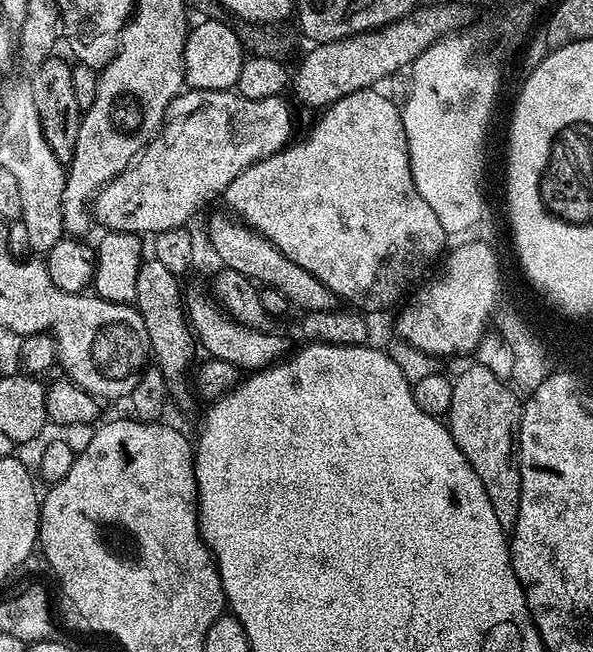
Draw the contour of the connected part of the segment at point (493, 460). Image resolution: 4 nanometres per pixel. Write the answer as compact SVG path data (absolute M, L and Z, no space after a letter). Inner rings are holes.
M475 362L469 364L460 377L452 380L454 398L450 400L446 427L458 450L466 454L466 462L474 466L474 474L482 478L486 498L490 498L490 506L494 506L494 515L498 517L498 526L510 530L516 524L518 502L522 498L518 451L522 404L517 393L505 381L486 370L486 366Z

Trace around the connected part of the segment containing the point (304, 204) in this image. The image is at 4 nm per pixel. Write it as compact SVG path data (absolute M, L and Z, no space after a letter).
M375 87L360 89L356 93L346 94L346 98L342 98L338 102L329 104L327 108L323 109L321 120L313 126L305 140L298 141L299 139L297 139L270 158L259 160L254 166L242 170L242 174L238 174L238 178L234 178L234 182L230 182L230 186L224 191L222 197L223 203L228 203L227 207L253 232L261 232L269 242L280 248L282 254L286 254L286 258L290 258L290 262L302 266L302 270L310 270L310 274L314 274L314 278L318 278L318 282L322 282L343 303L344 300L348 303L345 305L364 314L380 312L383 308L390 307L404 291L407 293L421 279L419 276L432 263L435 265L441 259L442 253L445 251L444 239L446 239L442 222L438 222L438 214L434 214L434 210L430 210L430 206L426 206L426 198L422 198L422 194L418 194L418 186L414 186L412 167L408 157L408 139L401 109L390 97L383 96L378 91L380 90Z

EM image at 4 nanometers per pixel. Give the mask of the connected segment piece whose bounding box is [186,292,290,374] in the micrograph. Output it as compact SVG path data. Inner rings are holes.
M187 293L186 315L188 326L199 347L208 351L207 355L213 360L233 363L241 373L251 374L261 372L271 364L278 364L289 355L290 347L280 336L275 336L272 330L248 328L229 318L219 307L207 304L198 293Z

